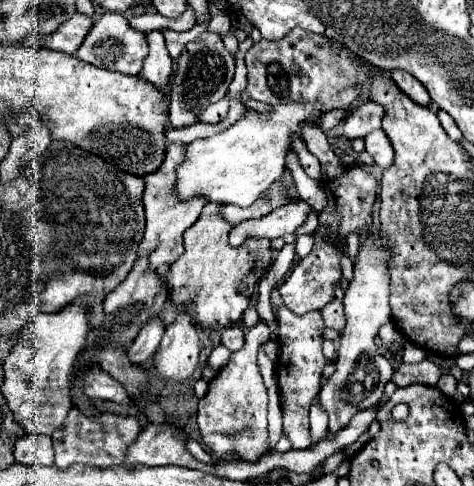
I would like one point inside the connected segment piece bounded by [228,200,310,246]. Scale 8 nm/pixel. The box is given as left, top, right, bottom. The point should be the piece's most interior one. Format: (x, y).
(285, 220)

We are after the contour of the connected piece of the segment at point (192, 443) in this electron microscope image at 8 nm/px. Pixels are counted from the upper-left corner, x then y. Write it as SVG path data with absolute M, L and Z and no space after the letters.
M187 437L186 448L189 453L199 461L211 465L215 464L215 460L194 439Z

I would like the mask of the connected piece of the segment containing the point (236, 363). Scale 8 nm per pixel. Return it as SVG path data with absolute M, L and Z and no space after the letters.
M264 320L246 330L246 342L238 352L232 352L230 362L208 382L206 396L198 402L198 428L210 450L220 456L240 456L242 460L256 462L268 452L268 394L262 382L256 356L258 348L268 342L270 328Z

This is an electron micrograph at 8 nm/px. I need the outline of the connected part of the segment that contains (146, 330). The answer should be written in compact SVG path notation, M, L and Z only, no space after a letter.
M154 318L150 322L146 322L138 334L138 338L128 346L126 354L130 358L130 362L134 364L142 364L142 362L148 362L156 348L160 346L160 340L162 340L162 334L164 334L164 322L160 318Z

